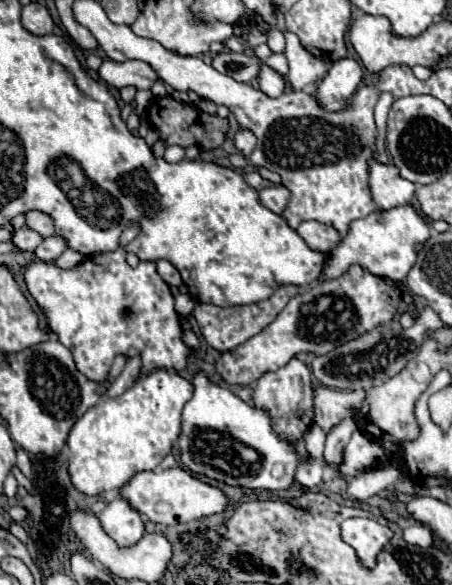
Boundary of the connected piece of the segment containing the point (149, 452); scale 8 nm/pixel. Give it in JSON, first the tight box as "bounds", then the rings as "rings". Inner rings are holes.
{"bounds":[67,370,193,496],"rings":[[[153,370],[141,374],[141,378],[117,398],[103,398],[99,404],[89,408],[73,426],[67,438],[71,450],[69,474],[77,490],[87,496],[101,496],[109,490],[123,488],[137,472],[155,470],[161,460],[171,452],[173,442],[181,434],[181,410],[193,396],[193,384],[171,370]]]}

